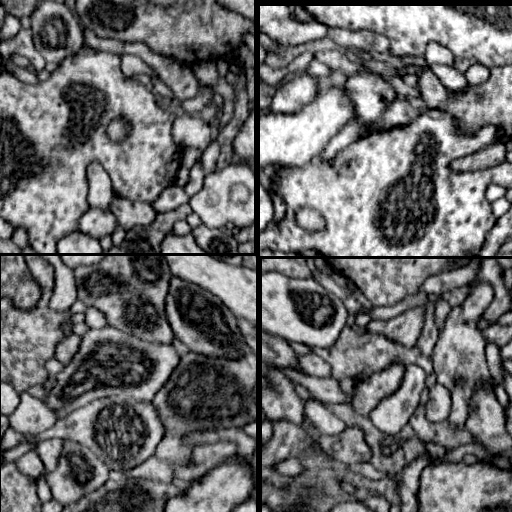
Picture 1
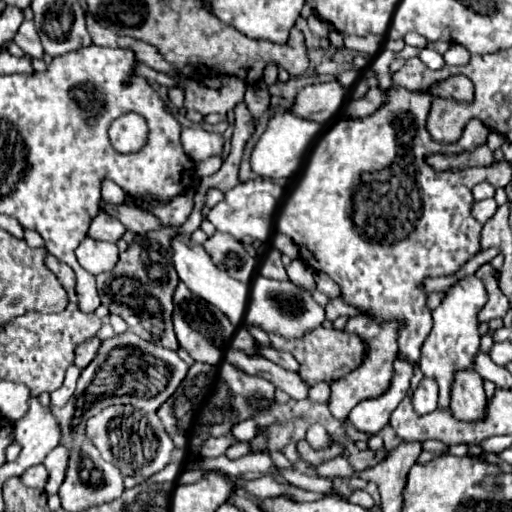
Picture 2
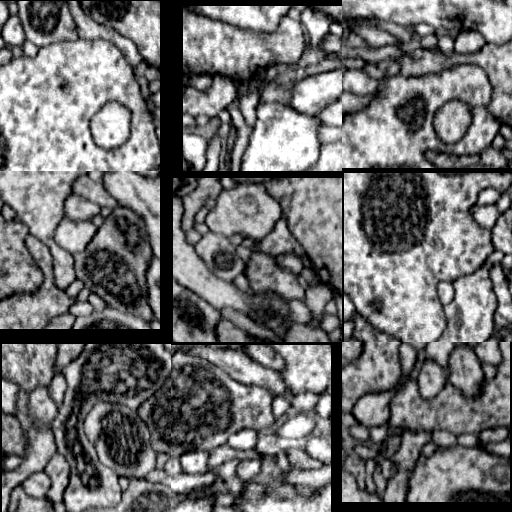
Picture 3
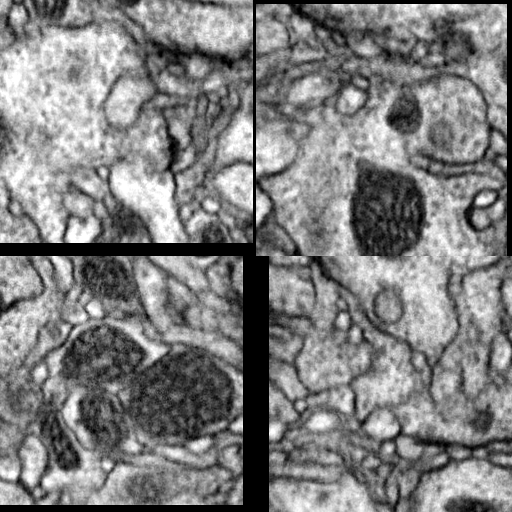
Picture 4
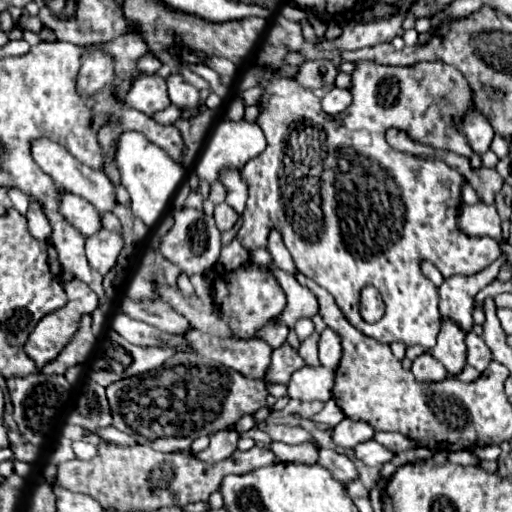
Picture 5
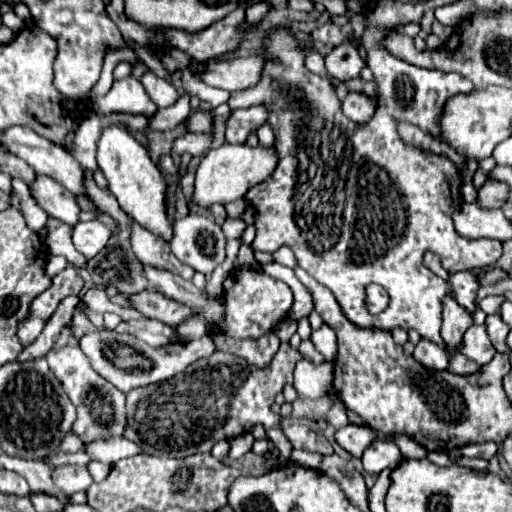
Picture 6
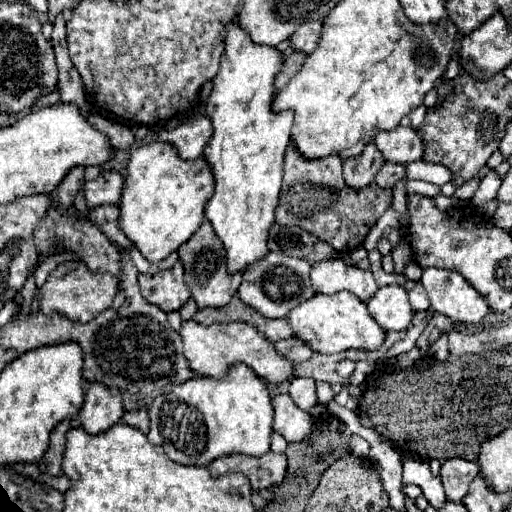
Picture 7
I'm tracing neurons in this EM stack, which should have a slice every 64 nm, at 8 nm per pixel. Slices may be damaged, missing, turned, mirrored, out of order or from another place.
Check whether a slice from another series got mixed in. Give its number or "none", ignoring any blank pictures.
7

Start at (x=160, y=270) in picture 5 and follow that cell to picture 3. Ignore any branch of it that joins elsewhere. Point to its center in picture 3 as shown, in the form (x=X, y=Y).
(x=193, y=325)

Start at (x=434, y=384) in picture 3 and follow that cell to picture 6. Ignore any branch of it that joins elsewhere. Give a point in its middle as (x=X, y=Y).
(x=430, y=356)

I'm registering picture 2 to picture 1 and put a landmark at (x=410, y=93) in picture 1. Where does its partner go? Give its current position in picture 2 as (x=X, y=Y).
(x=392, y=83)

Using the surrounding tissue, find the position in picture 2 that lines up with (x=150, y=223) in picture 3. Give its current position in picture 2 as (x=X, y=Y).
(x=170, y=239)

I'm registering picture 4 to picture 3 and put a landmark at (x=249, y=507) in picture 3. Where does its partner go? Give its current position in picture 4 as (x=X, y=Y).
(x=275, y=500)

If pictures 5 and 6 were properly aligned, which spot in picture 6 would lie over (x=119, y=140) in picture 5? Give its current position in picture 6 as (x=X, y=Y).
(x=103, y=140)

